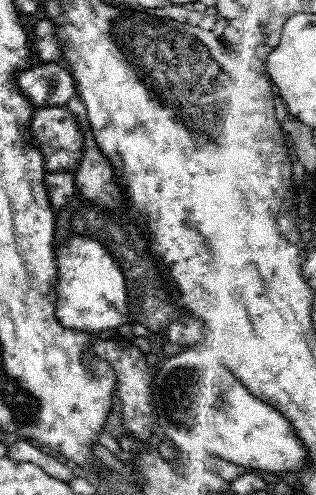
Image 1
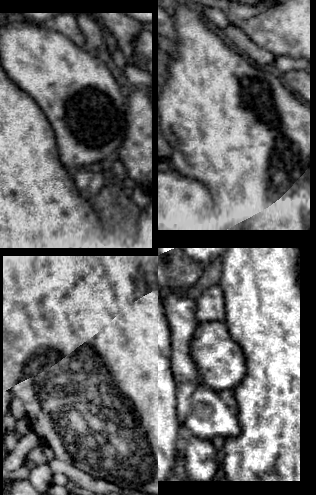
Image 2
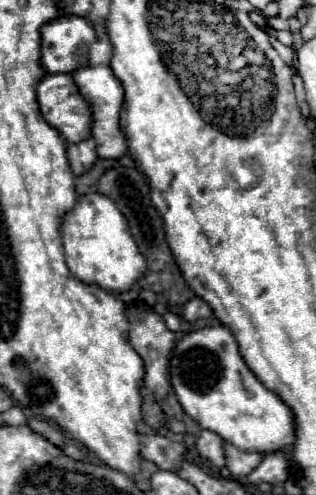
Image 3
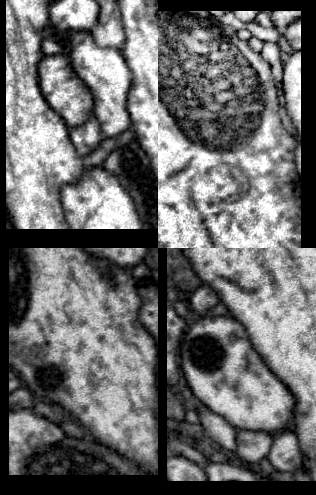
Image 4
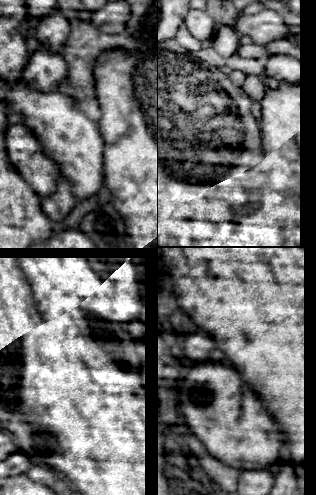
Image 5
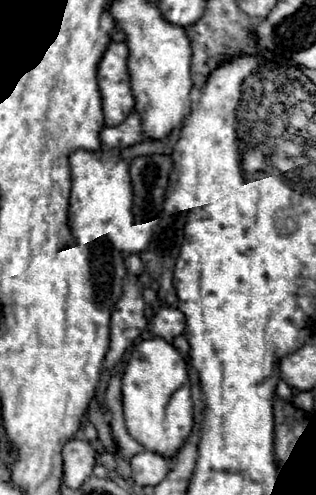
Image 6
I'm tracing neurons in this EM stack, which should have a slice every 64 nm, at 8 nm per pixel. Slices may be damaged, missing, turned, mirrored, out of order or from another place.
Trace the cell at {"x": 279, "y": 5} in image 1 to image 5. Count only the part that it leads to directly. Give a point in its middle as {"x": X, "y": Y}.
{"x": 285, "y": 68}

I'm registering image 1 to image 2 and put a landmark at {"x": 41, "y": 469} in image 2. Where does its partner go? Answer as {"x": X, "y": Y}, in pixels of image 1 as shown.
{"x": 229, "y": 21}

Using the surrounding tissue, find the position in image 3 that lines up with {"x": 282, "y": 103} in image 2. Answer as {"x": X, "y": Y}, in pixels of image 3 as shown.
{"x": 11, "y": 375}

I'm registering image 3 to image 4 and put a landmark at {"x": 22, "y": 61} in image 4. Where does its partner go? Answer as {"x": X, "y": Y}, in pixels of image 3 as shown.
{"x": 16, "y": 80}

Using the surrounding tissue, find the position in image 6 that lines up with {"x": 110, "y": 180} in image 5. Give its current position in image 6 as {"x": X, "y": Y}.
{"x": 177, "y": 142}

